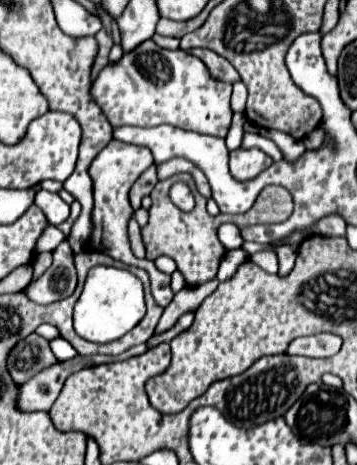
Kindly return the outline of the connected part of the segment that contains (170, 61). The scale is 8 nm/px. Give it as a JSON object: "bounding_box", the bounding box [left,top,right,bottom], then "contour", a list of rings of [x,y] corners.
{"bounding_box":[91,40,233,138],"contour":[[[147,40],[133,48],[131,52],[125,52],[119,62],[107,64],[99,76],[95,78],[91,86],[91,96],[107,116],[109,124],[113,128],[119,126],[159,126],[159,124],[171,124],[179,126],[183,130],[193,130],[199,134],[211,134],[225,138],[229,124],[231,124],[233,111],[231,109],[232,85],[225,82],[217,82],[211,78],[207,66],[193,54],[183,50],[163,50],[159,58],[159,46],[153,40]]]}

